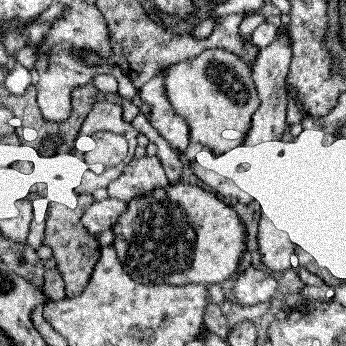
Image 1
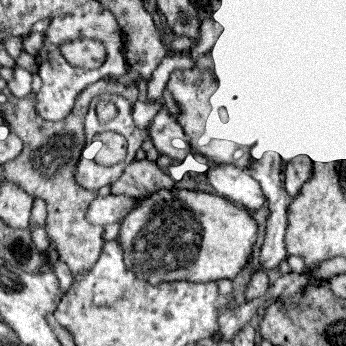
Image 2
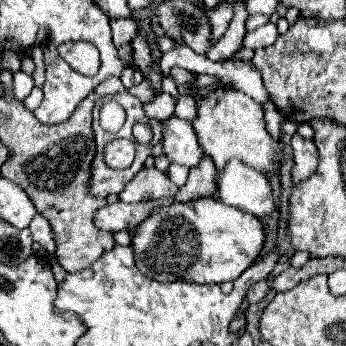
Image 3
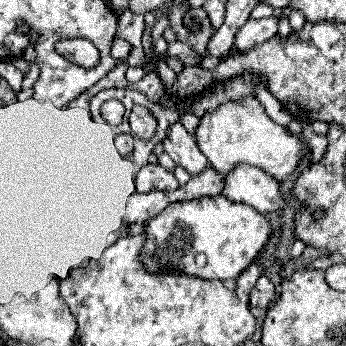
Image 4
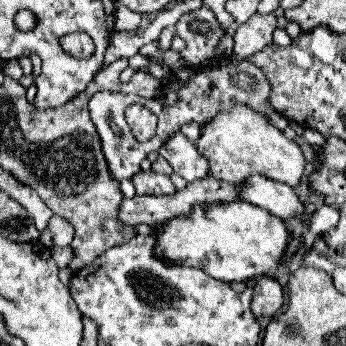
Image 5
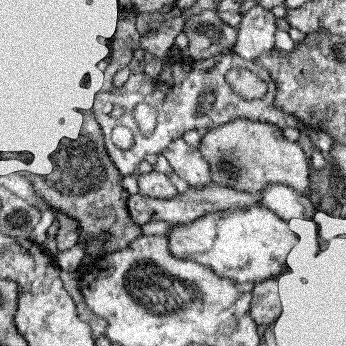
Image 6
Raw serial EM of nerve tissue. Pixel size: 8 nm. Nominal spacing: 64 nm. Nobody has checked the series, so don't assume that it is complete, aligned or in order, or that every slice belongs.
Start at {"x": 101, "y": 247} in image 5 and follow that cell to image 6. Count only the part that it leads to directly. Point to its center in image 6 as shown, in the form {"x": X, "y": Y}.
{"x": 62, "y": 148}

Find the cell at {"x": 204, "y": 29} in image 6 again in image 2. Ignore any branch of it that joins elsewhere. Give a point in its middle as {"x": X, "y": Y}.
{"x": 184, "y": 18}

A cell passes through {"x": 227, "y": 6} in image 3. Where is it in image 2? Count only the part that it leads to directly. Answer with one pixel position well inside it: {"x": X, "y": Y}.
{"x": 213, "y": 27}

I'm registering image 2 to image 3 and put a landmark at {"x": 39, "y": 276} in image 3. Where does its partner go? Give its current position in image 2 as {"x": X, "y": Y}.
{"x": 46, "y": 273}

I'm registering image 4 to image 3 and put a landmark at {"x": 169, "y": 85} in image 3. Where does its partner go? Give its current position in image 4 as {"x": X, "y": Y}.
{"x": 169, "y": 84}

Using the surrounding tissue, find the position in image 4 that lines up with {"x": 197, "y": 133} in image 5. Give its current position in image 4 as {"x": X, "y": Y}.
{"x": 199, "y": 133}

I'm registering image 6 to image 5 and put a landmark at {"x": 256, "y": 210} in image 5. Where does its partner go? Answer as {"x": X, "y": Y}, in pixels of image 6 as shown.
{"x": 256, "y": 210}

